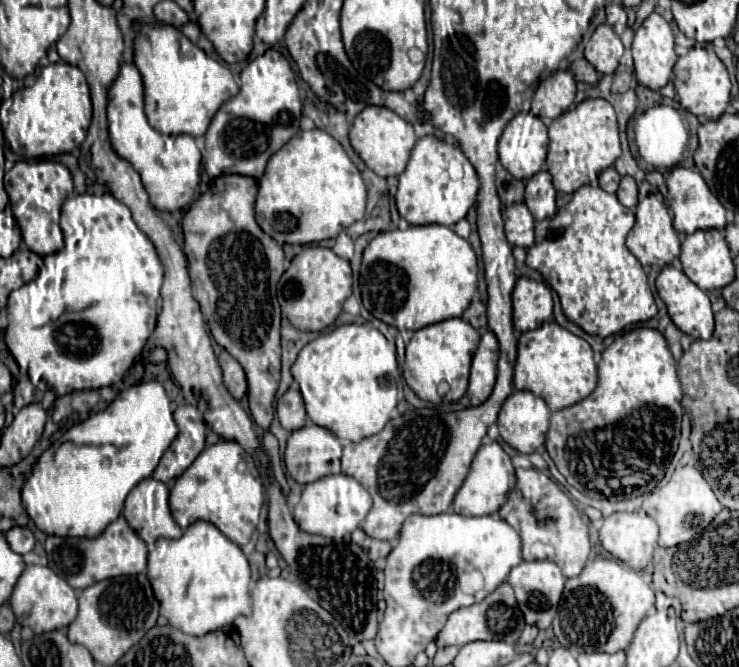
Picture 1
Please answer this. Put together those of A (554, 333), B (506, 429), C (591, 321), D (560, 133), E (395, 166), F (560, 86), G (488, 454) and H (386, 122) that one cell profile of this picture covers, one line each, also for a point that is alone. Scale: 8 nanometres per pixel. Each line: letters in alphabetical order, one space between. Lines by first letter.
A
B
C
D
E H
F
G

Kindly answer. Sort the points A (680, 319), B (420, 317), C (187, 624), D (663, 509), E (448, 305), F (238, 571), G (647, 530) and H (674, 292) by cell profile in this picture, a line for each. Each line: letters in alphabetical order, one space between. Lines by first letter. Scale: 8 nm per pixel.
A H
B E
C F
D
G

